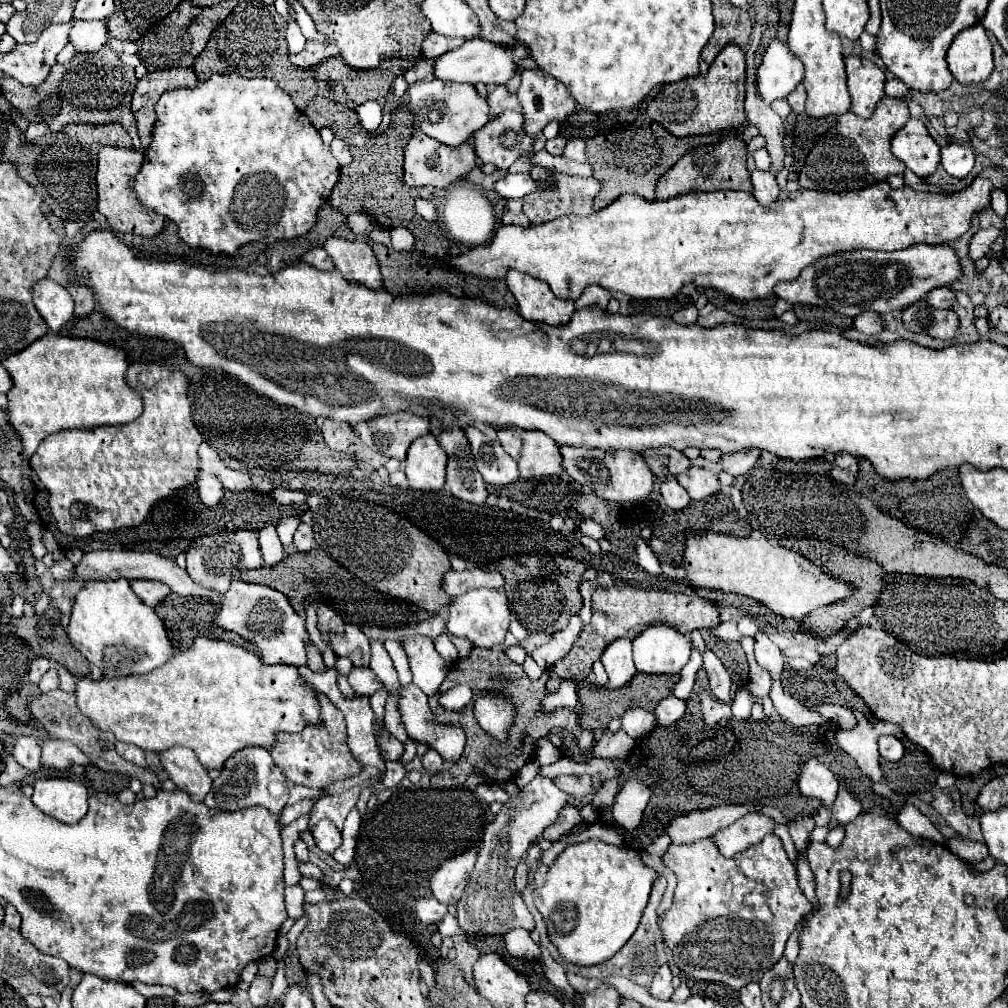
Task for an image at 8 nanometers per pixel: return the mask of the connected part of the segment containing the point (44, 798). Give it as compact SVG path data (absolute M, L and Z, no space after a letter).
M45 778L35 782L33 804L59 822L75 824L87 812L87 788L67 778Z

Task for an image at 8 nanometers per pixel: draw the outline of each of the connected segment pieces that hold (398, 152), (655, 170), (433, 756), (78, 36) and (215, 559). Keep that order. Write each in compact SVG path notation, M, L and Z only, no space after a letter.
M324 97L313 98L303 112L309 116L315 128L327 126L335 132L337 138L349 144L353 162L341 168L337 186L331 192L329 204L343 214L353 214L365 210L369 216L375 216L381 226L405 226L413 230L413 222L421 222L421 216L415 212L415 188L409 188L401 176L403 172L403 148L409 140L409 114L399 108L393 124L377 138L371 138L365 128L361 128L358 117L351 108L342 106Z
M643 108L623 112L607 134L587 138L587 158L593 166L593 176L601 182L601 192L595 198L595 210L609 206L621 194L639 194L647 200L655 200L657 178L661 178L679 160L679 156L685 156L701 144L717 144L721 136L723 132L709 136L677 138L661 128L661 124L657 124L655 120L649 120Z
M427 750L427 752L423 754L423 758L421 758L421 764L423 764L423 768L425 768L427 772L435 774L435 772L439 772L439 770L443 768L443 758L441 758L435 750Z
M77 20L69 34L69 42L75 46L77 52L97 52L105 44L109 44L109 40L111 38L105 20L91 20L91 22Z
M239 530L239 532L221 532L213 536L195 538L191 548L187 550L187 572L189 576L207 588L215 588L219 592L227 592L229 584L235 576L239 576L243 570L253 570L261 566L261 552L257 544L257 534L251 530Z

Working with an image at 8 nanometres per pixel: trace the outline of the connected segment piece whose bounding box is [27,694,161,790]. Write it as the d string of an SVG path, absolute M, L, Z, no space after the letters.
M47 694L47 696L35 696L27 710L31 712L31 718L37 722L39 728L43 728L45 732L49 732L53 738L61 738L61 740L71 740L75 746L79 746L95 766L99 766L105 772L121 772L121 774L129 774L133 778L139 778L143 784L151 784L157 790L161 788L161 780L157 778L157 774L151 768L141 768L137 764L129 764L127 760L123 760L117 752L115 752L115 736L111 732L101 732L99 728L93 728L93 724L89 724L87 716L81 716L77 702L73 698L73 694Z

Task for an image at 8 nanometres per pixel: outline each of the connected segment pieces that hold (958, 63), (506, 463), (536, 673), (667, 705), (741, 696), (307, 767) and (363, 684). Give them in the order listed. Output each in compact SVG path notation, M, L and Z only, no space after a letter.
M981 24L961 32L947 52L947 64L961 84L979 84L993 72L993 50Z
M475 426L465 428L477 470L483 480L491 486L505 486L519 480L517 462L503 450L499 440L491 440L485 432Z
M527 656L525 664L523 664L523 670L525 670L525 674L529 676L529 680L537 680L537 678L543 674L543 668L537 666L537 662L535 662L531 656Z
M667 696L663 698L655 710L653 710L653 716L655 716L655 726L671 726L673 722L677 722L681 716L685 714L685 702L675 698L675 696Z
M739 690L735 694L733 702L731 702L731 714L733 714L733 718L749 718L751 706L753 706L751 696L745 690Z
M325 694L317 696L321 700L321 718L323 718L323 726L313 728L307 726L303 732L299 734L279 734L275 746L271 748L271 756L275 760L275 764L281 768L281 772L285 774L285 778L293 780L295 784L303 784L303 786L311 786L311 788L323 788L329 782L341 780L341 778L351 778L355 774L359 774L361 766L357 764L357 760L353 758L353 754L347 748L347 732L345 732L345 718L339 712L339 708L335 708Z
M353 666L347 680L351 688L359 694L375 694L377 690L387 690L387 686L377 679L376 674L369 667Z

